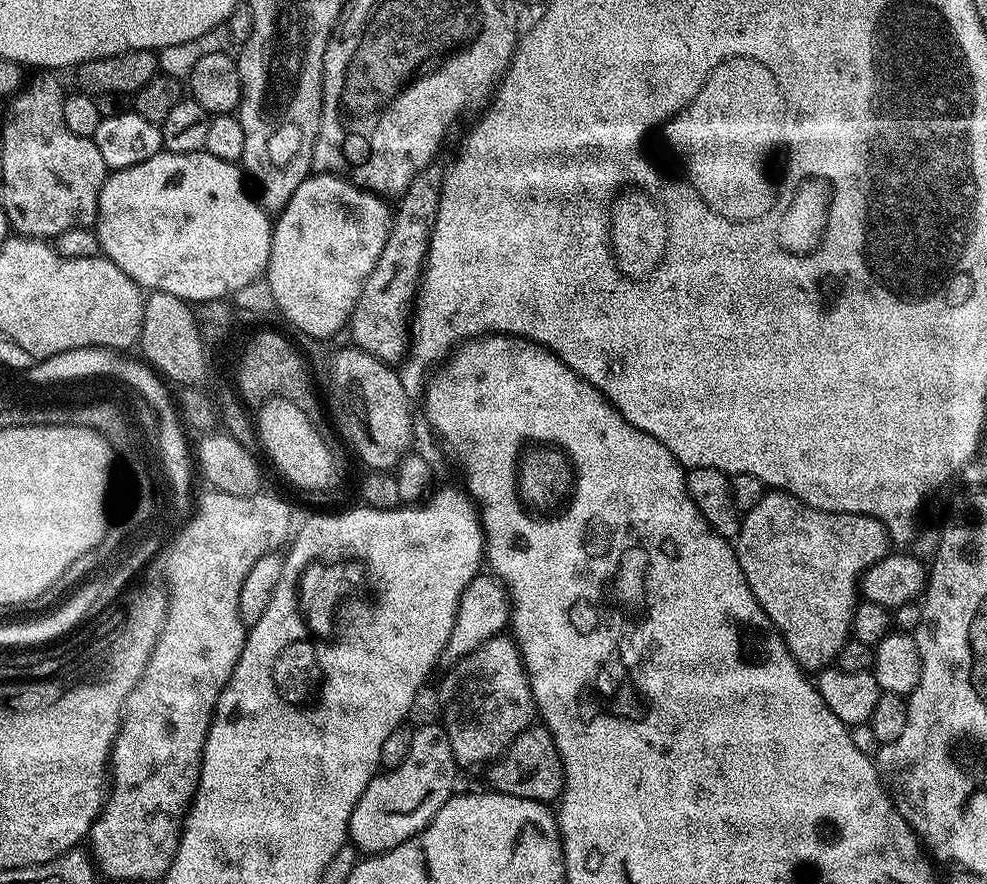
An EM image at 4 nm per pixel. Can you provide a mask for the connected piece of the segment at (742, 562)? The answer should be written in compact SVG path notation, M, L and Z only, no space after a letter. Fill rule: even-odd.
M768 490L765 491L762 502L758 502L758 506L754 506L754 510L743 513L740 521L740 533L736 535L734 547L736 549L736 557L738 558L738 566L750 586L754 598L772 620L772 627L782 633L786 646L790 650L792 657L796 659L796 663L805 670L811 670L811 668L823 670L835 661L836 655L840 653L842 646L850 638L852 615L858 603L858 581L864 569L869 568L875 560L880 560L882 557L889 555L890 541L888 539L888 531L884 529L882 522L878 522L874 518L863 516L862 514L823 512L817 508L811 508L808 504L803 504L801 500L794 498L788 492Z

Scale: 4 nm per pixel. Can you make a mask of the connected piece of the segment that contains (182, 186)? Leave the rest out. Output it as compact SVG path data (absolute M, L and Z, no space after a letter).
M161 150L158 154L154 154L154 158L146 158L146 162L138 162L138 166L115 169L102 186L98 198L98 214L94 231L96 237L100 239L101 253L107 256L110 262L114 262L118 270L125 272L135 284L139 284L141 289L169 292L185 302L224 300L231 297L238 290L242 290L242 286L250 286L250 282L261 279L267 273L268 259L272 249L273 221L269 213L255 199L252 201L248 197L248 192L244 189L244 180L246 181L245 173L233 161L214 158L214 154L203 150L190 154Z

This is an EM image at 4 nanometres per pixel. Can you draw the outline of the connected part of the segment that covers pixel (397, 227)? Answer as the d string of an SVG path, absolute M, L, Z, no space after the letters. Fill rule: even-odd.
M443 163L427 164L399 197L400 209L395 209L390 238L386 238L386 246L382 248L370 278L366 278L356 309L352 311L351 343L386 364L399 365L410 343L410 305L417 295L422 265L428 255L428 240L438 214L440 186L445 171Z

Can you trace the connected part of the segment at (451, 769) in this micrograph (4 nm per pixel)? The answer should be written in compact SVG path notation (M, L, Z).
M443 723L417 727L412 733L406 762L397 768L381 771L366 786L362 798L358 798L358 806L354 806L348 827L351 843L361 853L379 854L416 836L457 791L456 772L458 765Z

